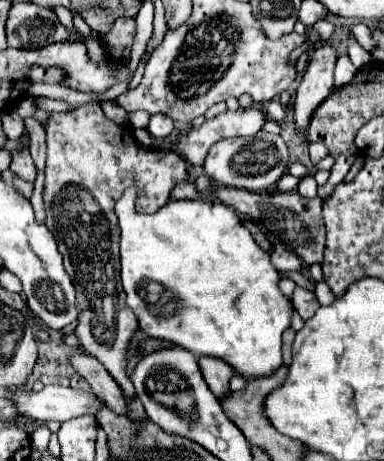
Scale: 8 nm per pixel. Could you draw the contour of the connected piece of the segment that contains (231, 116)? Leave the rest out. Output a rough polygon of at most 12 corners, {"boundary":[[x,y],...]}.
{"boundary":[[224,111],[180,133],[170,151],[202,165],[208,149],[260,131],[266,115]]}

